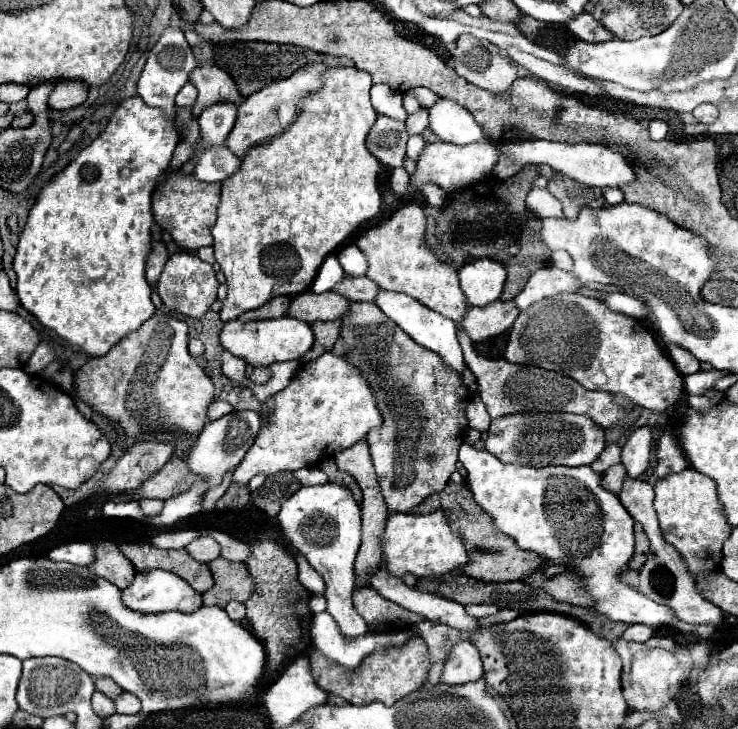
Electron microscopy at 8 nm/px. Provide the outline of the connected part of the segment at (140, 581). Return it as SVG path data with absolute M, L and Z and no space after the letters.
M149 570L147 574L137 574L135 580L123 590L123 602L131 610L137 612L167 612L167 610L177 610L177 612L195 612L201 602L199 594L193 594L195 590L177 574L167 572L167 570Z

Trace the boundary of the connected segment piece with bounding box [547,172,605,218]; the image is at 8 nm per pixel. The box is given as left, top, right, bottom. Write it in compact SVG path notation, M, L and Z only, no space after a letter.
M553 172L551 180L547 182L547 190L563 204L565 218L577 218L583 206L591 206L591 208L605 206L605 200L599 188L581 186L579 182L573 182L571 178L565 178L563 174L557 174L557 172Z

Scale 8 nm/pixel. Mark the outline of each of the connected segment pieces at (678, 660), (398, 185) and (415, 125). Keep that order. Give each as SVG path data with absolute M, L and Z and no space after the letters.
M653 636L649 642L625 642L617 640L615 650L623 660L623 672L621 672L621 688L623 696L631 710L639 712L659 712L667 706L671 698L681 690L683 682L689 678L693 670L691 654L685 646L679 646L673 638Z
M393 168L391 170L391 188L395 194L403 194L409 182L409 174L405 172L405 168Z
M421 110L421 112L415 112L415 114L409 114L407 116L407 120L405 120L405 124L407 124L407 132L413 136L413 134L421 134L425 128L427 128L427 112L425 110Z

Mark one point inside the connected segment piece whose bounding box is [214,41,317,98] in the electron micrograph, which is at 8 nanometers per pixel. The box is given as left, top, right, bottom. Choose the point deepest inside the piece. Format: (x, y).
(254, 64)

